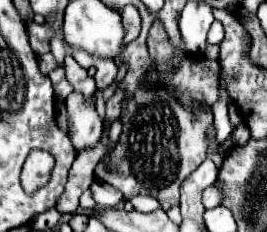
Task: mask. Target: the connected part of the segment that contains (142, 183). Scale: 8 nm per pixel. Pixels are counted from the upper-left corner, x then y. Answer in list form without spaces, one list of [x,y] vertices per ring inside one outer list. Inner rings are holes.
[[[142,21],[142,33],[138,39],[134,39],[116,65],[122,65],[122,61],[128,61],[130,69],[126,77],[118,83],[128,95],[132,95],[122,109],[122,135],[114,151],[110,153],[108,165],[96,165],[94,173],[100,181],[120,189],[126,197],[146,193],[160,201],[162,209],[168,211],[170,207],[180,203],[180,183],[206,159],[208,151],[208,127],[212,125],[212,113],[202,111],[198,115],[186,111],[168,91],[154,89],[154,91],[142,91],[138,87],[140,77],[150,69],[152,61],[146,51],[146,33],[150,29],[150,21]]]

